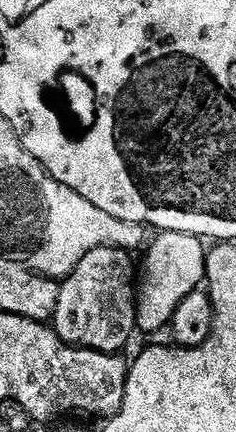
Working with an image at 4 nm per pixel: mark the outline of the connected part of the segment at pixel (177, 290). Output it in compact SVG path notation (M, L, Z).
M164 231L154 236L147 260L141 263L141 278L137 283L135 325L140 332L152 333L170 324L173 313L195 291L200 290L207 274L207 252L198 235Z

